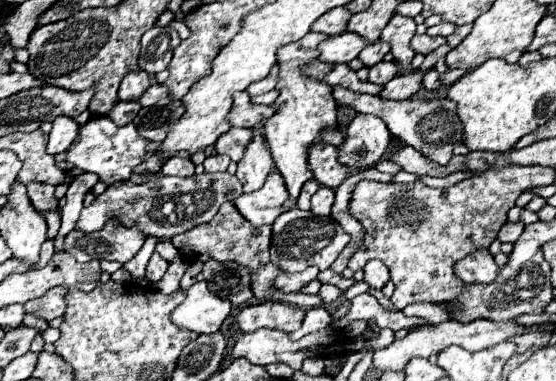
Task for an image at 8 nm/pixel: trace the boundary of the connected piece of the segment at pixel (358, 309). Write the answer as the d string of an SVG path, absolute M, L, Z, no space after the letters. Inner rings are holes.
M360 294L352 300L352 306L350 306L350 312L344 320L338 320L338 322L332 322L332 326L336 328L344 328L348 326L350 322L354 320L368 320L368 318L374 318L376 324L380 328L390 328L390 330L400 330L400 328L416 328L416 326L424 326L428 324L426 320L422 318L408 318L404 312L400 312L400 318L386 318L386 310L378 304L378 300L372 296L372 294Z

